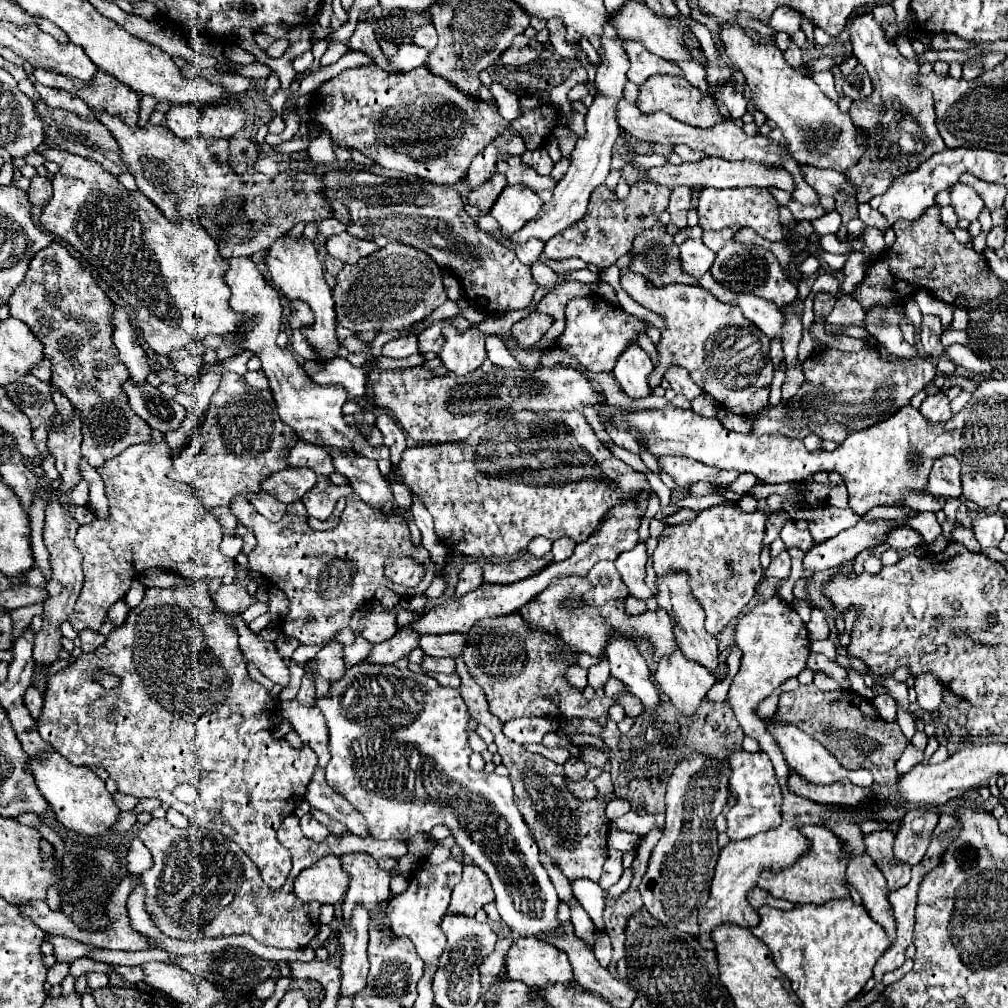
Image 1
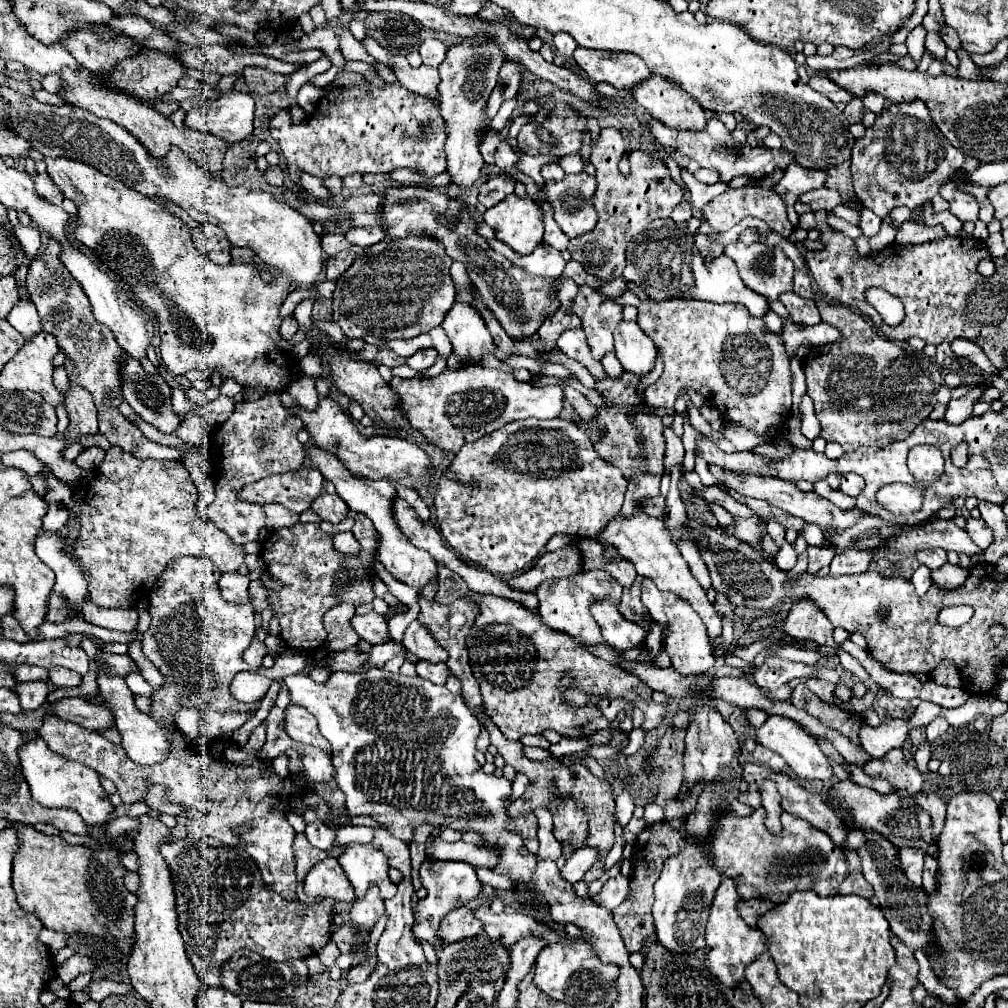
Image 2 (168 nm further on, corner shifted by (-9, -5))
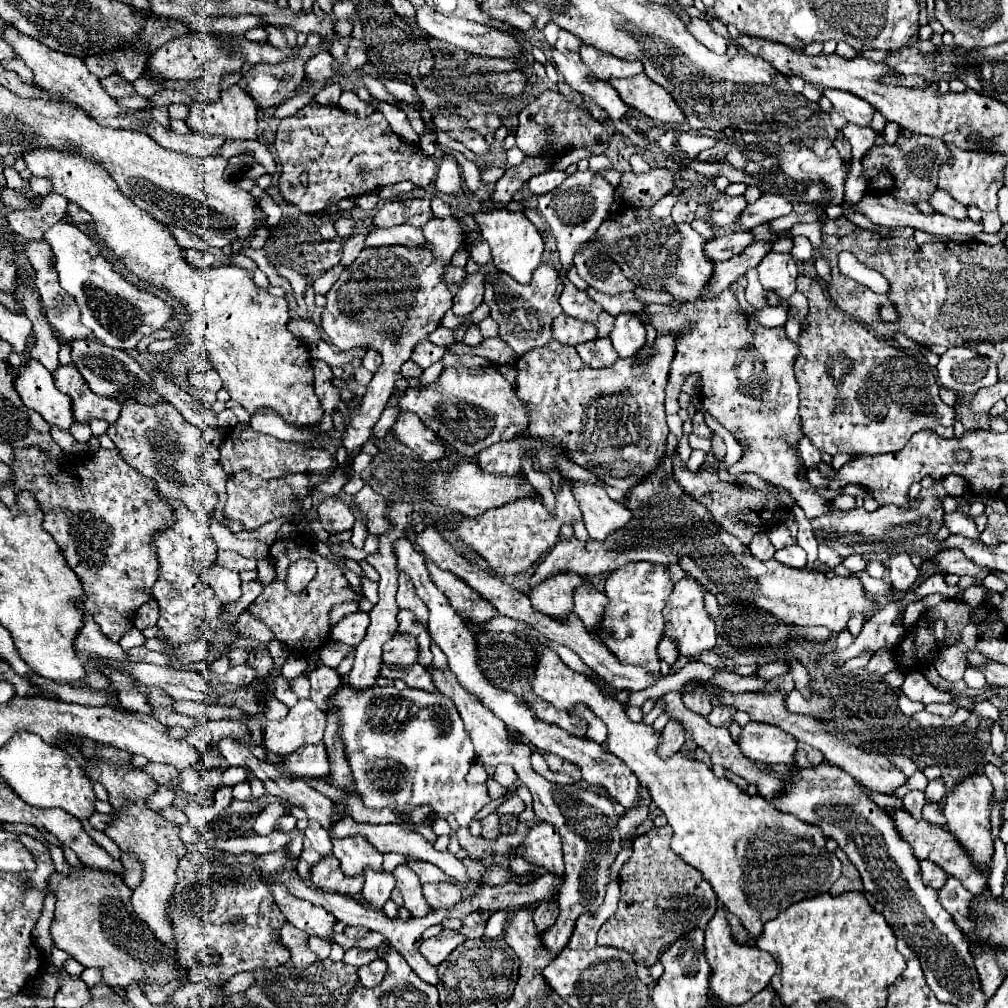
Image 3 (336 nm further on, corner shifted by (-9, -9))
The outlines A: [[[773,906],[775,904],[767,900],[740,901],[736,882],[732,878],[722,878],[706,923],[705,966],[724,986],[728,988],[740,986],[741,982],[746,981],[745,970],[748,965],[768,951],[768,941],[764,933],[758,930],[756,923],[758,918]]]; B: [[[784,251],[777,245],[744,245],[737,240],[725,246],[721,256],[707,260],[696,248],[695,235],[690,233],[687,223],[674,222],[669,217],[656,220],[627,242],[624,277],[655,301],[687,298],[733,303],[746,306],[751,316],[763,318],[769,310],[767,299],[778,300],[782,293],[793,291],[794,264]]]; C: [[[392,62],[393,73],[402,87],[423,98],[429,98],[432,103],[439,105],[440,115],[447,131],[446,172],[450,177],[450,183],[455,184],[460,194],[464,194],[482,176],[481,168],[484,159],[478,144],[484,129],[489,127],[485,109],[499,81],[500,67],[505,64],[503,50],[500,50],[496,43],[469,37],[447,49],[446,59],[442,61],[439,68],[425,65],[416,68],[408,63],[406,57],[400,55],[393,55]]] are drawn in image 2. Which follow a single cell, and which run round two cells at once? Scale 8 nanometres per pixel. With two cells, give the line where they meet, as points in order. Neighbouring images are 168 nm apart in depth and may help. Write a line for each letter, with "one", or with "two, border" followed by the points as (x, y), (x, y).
A: two, border (740, 902), (736, 905), (738, 915), (748, 925), (755, 927)
B: two, border (722, 253), (735, 263), (740, 279), (754, 292), (760, 293), (766, 299)
C: two, border (437, 68), (440, 80), (437, 86), (439, 105)

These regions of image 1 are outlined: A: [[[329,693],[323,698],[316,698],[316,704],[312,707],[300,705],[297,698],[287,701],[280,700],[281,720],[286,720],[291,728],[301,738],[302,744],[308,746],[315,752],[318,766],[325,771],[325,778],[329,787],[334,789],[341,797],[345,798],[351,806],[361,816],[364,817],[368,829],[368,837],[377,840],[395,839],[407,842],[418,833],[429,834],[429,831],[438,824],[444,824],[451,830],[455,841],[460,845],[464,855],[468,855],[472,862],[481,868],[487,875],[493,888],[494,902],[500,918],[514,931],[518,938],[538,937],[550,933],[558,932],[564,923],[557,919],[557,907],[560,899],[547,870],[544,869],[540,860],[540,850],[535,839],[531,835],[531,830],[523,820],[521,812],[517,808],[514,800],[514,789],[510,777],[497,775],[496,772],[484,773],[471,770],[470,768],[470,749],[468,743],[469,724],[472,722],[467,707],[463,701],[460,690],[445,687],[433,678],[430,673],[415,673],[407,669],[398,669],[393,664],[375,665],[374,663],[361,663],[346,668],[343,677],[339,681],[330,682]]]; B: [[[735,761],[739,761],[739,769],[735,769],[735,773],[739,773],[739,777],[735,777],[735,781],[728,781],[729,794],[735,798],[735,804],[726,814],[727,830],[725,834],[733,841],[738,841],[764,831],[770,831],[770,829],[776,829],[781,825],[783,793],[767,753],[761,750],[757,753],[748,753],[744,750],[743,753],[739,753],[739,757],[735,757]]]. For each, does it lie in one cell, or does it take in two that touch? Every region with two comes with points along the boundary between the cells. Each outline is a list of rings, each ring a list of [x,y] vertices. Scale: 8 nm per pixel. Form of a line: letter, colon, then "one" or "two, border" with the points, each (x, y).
A: two, border (314, 705), (322, 713), (327, 728), (329, 759), (324, 768)
B: one

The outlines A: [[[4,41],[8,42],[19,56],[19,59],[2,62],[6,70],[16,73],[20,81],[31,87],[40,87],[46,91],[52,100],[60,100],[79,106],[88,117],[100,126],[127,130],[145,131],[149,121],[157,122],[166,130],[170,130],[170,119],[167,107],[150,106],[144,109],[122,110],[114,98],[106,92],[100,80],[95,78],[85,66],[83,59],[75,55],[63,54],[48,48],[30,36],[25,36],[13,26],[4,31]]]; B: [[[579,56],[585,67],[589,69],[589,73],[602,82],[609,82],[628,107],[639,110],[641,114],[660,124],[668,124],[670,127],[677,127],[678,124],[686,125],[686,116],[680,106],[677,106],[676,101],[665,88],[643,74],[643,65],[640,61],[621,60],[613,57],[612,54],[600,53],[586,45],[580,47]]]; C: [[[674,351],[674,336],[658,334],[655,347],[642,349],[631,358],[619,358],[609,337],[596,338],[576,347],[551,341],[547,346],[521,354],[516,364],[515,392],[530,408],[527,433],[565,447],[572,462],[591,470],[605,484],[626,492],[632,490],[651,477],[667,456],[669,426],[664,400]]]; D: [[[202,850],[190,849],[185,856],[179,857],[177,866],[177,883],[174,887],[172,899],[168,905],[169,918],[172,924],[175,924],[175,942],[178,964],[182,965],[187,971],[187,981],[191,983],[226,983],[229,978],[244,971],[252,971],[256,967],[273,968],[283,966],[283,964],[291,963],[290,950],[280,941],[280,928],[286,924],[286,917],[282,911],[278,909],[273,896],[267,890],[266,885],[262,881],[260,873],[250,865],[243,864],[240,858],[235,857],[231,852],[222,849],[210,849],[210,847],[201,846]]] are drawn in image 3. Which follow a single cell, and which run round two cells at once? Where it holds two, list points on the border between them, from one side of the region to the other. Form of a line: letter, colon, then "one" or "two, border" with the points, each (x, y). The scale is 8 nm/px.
A: two, border (19, 59), (31, 70), (33, 80), (37, 86)
B: two, border (642, 73), (637, 73), (632, 77), (612, 78), (608, 81)
C: two, border (575, 347), (579, 357), (586, 364), (595, 368), (607, 368), (618, 357)
D: one

